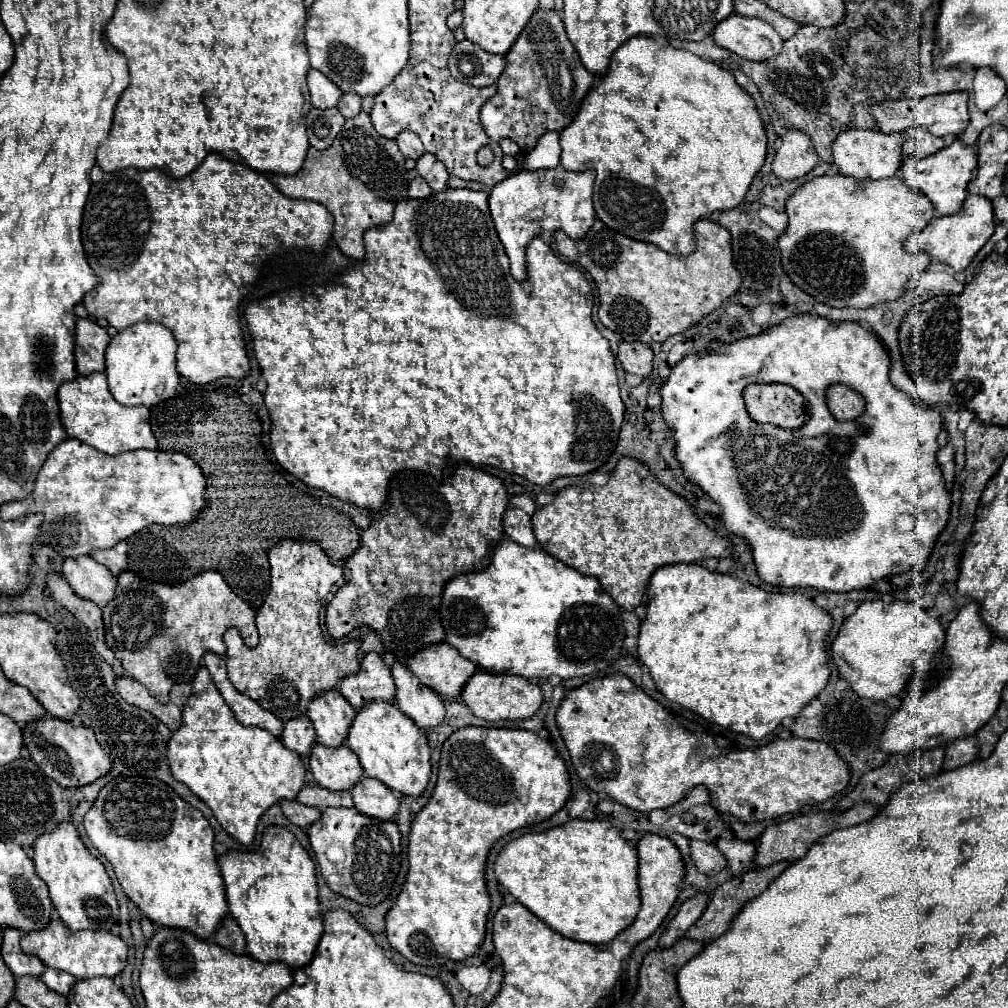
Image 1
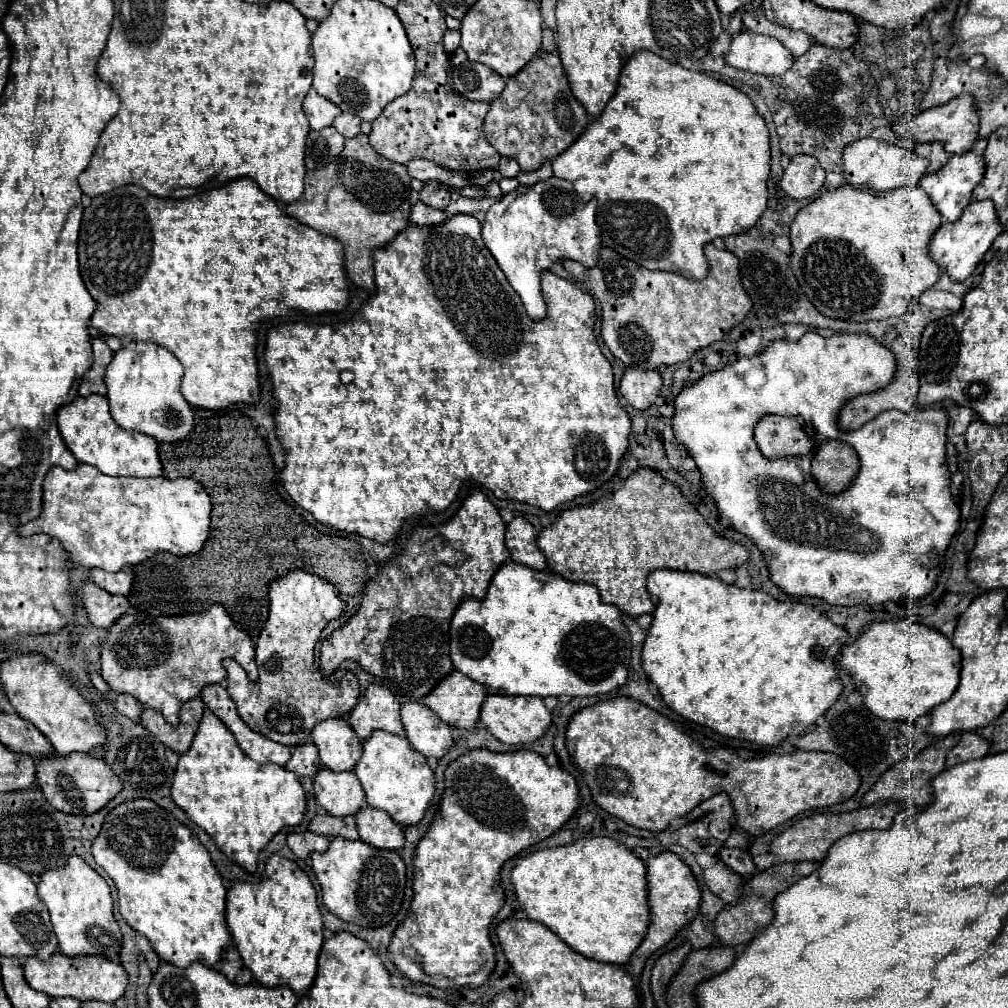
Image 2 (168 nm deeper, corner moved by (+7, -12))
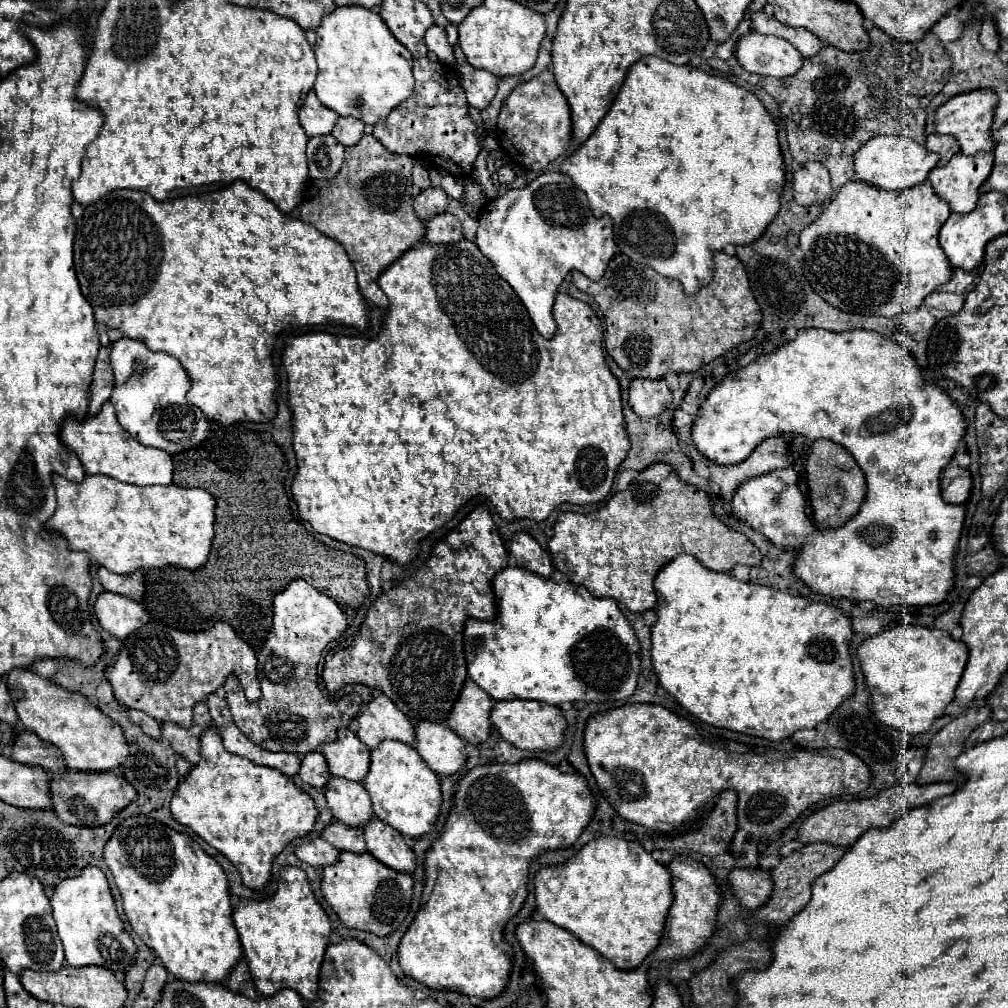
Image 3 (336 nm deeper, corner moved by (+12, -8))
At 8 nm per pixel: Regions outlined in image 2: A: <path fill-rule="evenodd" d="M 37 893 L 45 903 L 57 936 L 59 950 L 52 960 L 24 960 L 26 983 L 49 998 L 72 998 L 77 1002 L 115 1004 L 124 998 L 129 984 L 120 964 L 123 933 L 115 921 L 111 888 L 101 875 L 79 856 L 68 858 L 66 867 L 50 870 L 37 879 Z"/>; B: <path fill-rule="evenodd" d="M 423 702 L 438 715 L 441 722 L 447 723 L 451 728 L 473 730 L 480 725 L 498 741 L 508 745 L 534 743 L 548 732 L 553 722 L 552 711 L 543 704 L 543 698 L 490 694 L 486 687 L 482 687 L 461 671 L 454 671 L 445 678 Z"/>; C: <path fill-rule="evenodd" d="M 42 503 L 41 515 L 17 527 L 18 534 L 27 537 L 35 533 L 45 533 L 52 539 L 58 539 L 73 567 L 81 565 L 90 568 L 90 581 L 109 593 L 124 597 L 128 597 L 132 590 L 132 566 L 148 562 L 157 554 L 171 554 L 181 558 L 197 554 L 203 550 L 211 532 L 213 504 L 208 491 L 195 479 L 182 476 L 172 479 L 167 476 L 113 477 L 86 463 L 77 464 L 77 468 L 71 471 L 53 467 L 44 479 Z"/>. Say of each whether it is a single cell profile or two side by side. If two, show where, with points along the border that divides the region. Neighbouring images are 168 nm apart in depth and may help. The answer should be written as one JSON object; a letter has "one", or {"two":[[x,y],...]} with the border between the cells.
{"A":{"two":[[58,952],[70,957],[98,955],[119,964]]},"B":{"two":[[489,693],[484,698],[480,707],[479,724]]},"C":{"two":[[131,566],[126,565],[115,572],[102,570],[98,567],[90,568]]}}

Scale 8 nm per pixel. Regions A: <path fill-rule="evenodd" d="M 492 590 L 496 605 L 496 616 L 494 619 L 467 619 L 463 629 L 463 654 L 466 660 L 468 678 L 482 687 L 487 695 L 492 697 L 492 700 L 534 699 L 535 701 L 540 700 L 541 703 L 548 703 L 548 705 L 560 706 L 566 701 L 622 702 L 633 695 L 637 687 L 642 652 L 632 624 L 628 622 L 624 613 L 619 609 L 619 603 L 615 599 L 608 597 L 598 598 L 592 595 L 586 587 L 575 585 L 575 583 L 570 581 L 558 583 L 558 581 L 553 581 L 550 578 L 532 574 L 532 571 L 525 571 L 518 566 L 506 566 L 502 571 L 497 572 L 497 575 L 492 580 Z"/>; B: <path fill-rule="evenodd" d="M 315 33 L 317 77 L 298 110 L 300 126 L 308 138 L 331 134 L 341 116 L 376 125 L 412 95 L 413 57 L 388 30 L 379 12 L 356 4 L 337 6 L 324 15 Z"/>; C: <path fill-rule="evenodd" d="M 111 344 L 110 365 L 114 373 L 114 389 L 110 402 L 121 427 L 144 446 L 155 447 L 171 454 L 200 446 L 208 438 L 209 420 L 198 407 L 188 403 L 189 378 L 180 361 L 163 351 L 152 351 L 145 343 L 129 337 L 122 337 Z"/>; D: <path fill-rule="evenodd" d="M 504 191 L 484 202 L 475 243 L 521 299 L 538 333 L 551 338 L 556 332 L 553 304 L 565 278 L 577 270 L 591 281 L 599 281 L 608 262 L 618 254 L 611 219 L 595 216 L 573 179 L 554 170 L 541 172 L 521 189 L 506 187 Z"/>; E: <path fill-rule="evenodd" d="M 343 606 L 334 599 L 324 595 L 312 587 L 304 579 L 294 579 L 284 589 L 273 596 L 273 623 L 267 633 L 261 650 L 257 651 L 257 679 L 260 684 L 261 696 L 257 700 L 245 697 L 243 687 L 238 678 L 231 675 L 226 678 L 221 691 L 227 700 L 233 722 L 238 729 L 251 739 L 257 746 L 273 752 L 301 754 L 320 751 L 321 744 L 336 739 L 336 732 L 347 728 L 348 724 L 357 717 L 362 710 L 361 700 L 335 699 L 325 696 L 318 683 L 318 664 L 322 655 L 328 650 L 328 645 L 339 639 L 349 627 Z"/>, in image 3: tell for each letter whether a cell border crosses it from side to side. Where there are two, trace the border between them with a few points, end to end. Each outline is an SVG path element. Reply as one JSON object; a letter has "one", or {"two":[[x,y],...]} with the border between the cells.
{"A":"one","B":{"two":[[313,90],[315,96],[324,105],[341,115]]},"C":"one","D":"one","E":"one"}

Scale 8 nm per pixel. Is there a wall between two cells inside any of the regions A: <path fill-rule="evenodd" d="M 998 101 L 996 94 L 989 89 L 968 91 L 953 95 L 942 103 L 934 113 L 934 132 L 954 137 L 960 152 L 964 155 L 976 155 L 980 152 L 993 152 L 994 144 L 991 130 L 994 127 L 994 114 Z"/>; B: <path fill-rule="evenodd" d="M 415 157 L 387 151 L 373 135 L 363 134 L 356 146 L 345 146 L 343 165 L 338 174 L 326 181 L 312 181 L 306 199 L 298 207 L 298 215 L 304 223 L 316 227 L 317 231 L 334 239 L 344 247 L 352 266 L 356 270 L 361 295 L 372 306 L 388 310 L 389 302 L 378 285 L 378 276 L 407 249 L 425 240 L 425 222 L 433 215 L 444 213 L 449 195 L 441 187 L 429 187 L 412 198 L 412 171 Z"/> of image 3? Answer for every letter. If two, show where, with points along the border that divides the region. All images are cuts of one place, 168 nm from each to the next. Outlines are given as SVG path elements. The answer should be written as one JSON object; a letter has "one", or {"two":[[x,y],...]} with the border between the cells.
{"A":"one","B":{"two":[[413,198],[412,208],[424,222]]}}

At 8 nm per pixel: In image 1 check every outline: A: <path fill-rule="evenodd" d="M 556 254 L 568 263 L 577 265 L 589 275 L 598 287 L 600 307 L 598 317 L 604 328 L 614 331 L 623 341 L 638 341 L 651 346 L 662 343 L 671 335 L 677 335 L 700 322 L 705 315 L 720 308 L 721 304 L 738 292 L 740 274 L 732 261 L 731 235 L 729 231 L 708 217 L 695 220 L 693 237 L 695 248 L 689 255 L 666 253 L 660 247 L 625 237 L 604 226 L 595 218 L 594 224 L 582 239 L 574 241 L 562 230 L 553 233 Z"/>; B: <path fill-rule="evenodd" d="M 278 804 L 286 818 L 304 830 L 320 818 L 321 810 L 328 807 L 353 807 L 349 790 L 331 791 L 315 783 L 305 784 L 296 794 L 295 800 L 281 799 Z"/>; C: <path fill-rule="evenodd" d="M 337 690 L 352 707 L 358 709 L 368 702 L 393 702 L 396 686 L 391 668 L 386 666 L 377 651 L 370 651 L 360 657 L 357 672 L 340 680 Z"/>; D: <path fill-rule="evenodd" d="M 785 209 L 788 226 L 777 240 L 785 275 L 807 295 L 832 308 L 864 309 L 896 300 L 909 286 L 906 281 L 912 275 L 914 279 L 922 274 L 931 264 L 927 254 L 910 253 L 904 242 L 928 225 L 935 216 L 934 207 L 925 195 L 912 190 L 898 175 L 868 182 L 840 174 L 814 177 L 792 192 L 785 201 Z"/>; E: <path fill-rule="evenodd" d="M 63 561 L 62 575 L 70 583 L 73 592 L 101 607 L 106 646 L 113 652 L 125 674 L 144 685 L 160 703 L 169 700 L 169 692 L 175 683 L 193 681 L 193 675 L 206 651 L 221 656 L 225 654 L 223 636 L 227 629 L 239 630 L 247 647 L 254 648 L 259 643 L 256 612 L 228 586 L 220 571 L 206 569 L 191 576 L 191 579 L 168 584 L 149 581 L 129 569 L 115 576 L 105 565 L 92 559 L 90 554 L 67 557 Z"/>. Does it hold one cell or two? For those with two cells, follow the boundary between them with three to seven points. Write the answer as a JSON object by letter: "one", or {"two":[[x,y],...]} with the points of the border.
{"A":"one","B":{"two":[[295,799],[301,804],[321,809]]},"C":"one","D":"one","E":{"two":[[116,576],[113,595],[101,608]]}}

